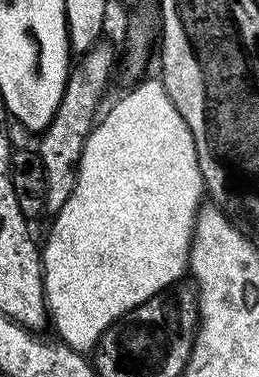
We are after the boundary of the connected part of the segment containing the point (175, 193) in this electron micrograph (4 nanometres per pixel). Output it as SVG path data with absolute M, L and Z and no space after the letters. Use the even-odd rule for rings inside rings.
M141 80L142 87L134 87L106 116L97 120L96 126L86 138L86 144L82 150L82 160L78 162L74 192L68 197L68 201L53 216L54 228L50 231L50 240L46 247L41 248L42 256L42 282L46 288L46 310L52 320L52 327L58 330L57 338L67 343L74 351L83 353L93 352L98 339L109 327L127 315L129 311L139 307L144 301L148 301L154 295L161 295L171 286L173 279L178 279L188 267L190 258L190 241L194 238L194 220L200 210L200 204L204 199L204 184L202 182L202 169L198 165L199 148L194 146L194 138L180 113L174 108L174 103L162 90L159 80Z

